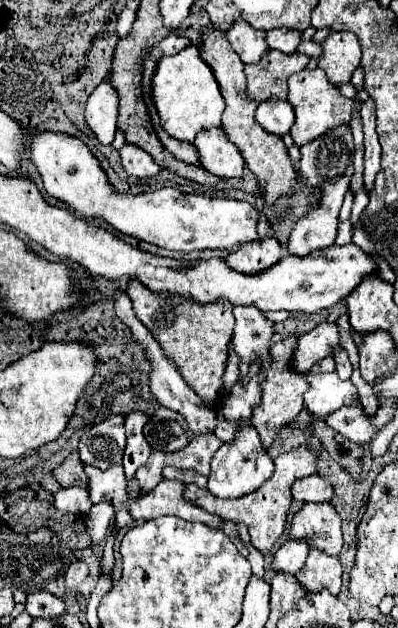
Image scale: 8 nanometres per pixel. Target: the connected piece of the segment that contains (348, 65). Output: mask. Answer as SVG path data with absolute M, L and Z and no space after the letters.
M331 32L321 42L321 50L319 68L325 70L327 78L335 86L349 82L361 62L361 46L357 36L347 32Z

